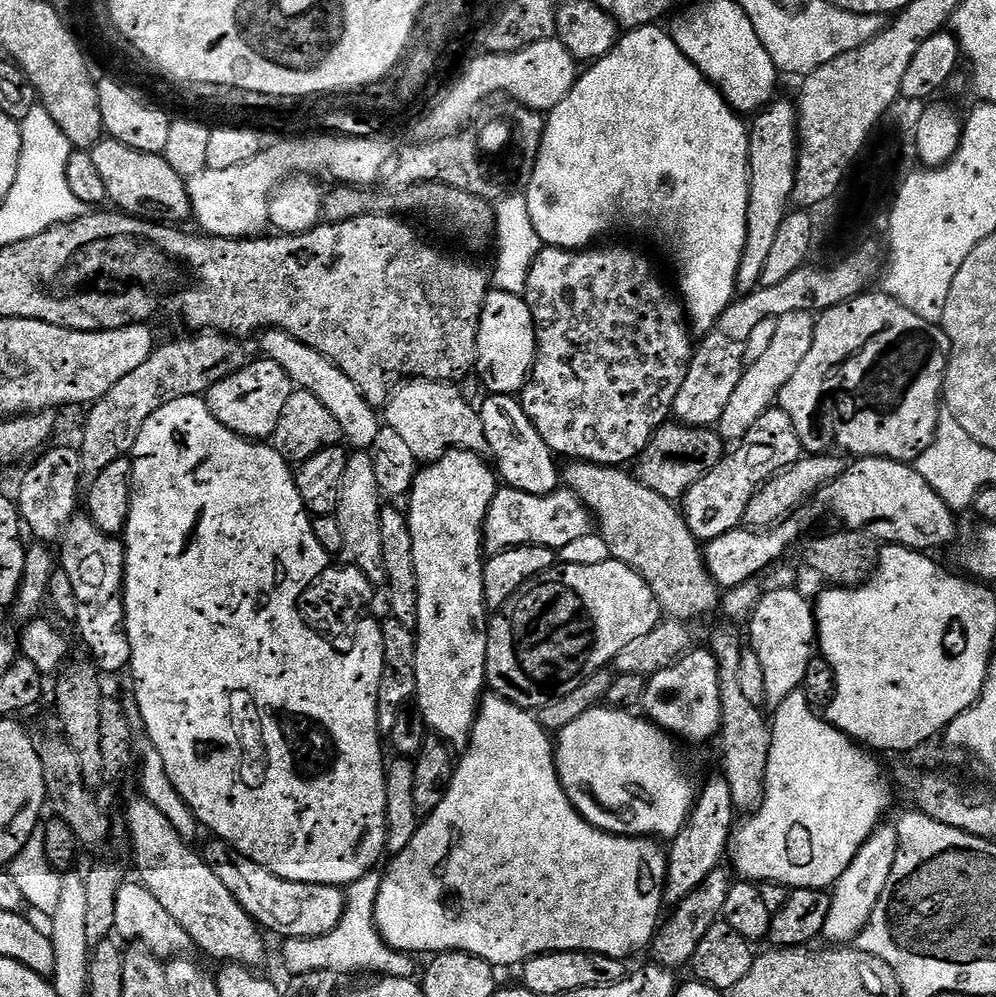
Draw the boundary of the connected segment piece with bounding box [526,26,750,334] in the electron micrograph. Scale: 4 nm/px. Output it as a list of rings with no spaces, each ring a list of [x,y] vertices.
[[[660,26],[647,28],[633,28],[621,35],[616,48],[610,55],[595,61],[591,66],[579,73],[576,84],[554,106],[546,116],[546,128],[544,140],[541,142],[540,152],[535,164],[531,166],[532,177],[528,180],[526,197],[529,202],[530,217],[534,222],[534,228],[544,246],[550,248],[571,248],[584,250],[595,245],[599,236],[612,232],[625,224],[636,232],[665,232],[672,236],[672,244],[676,247],[676,260],[680,263],[680,292],[684,311],[691,327],[697,333],[709,332],[722,318],[722,314],[732,305],[737,295],[736,279],[738,278],[738,266],[742,262],[742,254],[746,246],[746,226],[748,225],[748,133],[747,123],[743,124],[741,113],[735,112],[726,102],[726,98],[710,81],[678,50],[671,35],[664,32]]]

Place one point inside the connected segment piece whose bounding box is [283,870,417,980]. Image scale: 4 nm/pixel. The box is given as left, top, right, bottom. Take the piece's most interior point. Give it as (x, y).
(355, 945)

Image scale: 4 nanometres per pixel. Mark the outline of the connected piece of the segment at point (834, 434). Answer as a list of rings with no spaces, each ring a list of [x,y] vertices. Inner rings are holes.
[[[883,291],[871,292],[819,313],[814,346],[810,346],[810,354],[798,366],[794,378],[780,391],[778,407],[790,414],[805,453],[823,453],[825,436],[852,458],[877,456],[914,462],[936,437],[952,343],[939,323],[920,318]],[[820,407],[824,407],[824,425],[816,428]]]

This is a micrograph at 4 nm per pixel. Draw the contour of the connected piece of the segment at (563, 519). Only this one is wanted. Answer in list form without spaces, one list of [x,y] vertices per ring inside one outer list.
[[[504,486],[497,491],[488,511],[484,523],[484,546],[492,554],[506,548],[520,548],[524,544],[559,550],[569,542],[589,535],[593,528],[592,513],[573,492],[557,490],[545,496],[535,496]]]

